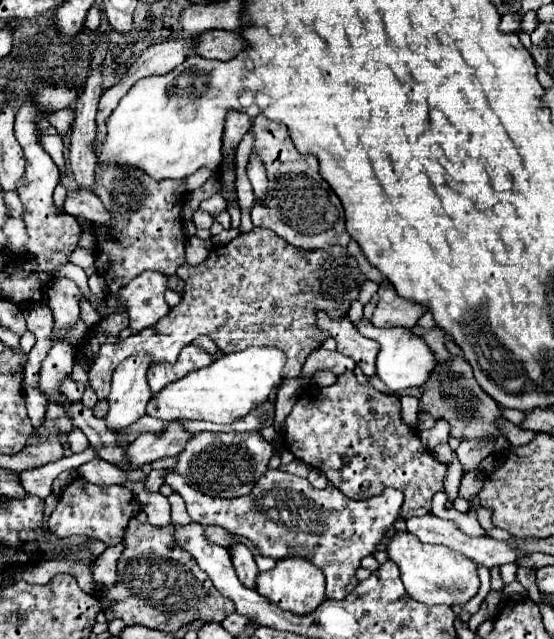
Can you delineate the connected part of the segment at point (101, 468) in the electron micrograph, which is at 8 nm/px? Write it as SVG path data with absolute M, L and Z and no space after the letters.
M103 459L87 461L85 465L77 467L77 473L79 473L81 477L85 477L87 481L105 483L105 485L121 483L121 481L125 481L125 479L145 479L145 473L143 473L141 469L135 469L133 473L123 473L123 471L117 471L115 465L105 463Z

